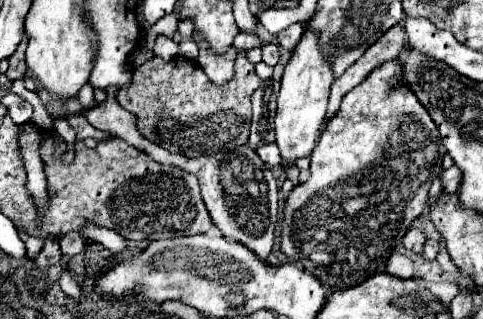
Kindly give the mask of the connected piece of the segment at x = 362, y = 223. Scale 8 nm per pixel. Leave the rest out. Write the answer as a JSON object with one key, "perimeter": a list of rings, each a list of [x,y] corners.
{"perimeter":[[[399,59],[385,61],[379,67],[375,67],[369,73],[369,77],[365,81],[361,81],[361,85],[353,87],[343,97],[339,111],[335,113],[335,117],[331,117],[325,123],[325,127],[321,131],[321,137],[319,137],[319,141],[317,141],[317,145],[315,145],[315,149],[311,153],[311,177],[309,177],[309,181],[305,181],[299,187],[295,187],[291,191],[287,203],[285,203],[285,219],[283,219],[283,231],[281,231],[281,251],[285,255],[289,255],[289,259],[297,267],[313,273],[321,283],[325,283],[331,289],[345,289],[349,285],[357,285],[357,283],[365,281],[371,275],[377,275],[377,273],[385,271],[387,257],[391,255],[389,251],[393,251],[401,243],[403,235],[407,233],[407,229],[411,225],[411,221],[423,211],[423,207],[427,205],[427,191],[429,191],[433,179],[441,173],[441,161],[443,161],[443,155],[447,151],[445,151],[445,147],[441,143],[439,131],[437,131],[433,119],[429,117],[429,113],[425,111],[425,107],[419,103],[415,93],[409,89],[409,85],[403,79],[399,79],[401,75],[403,75],[403,65],[401,65]]]}

